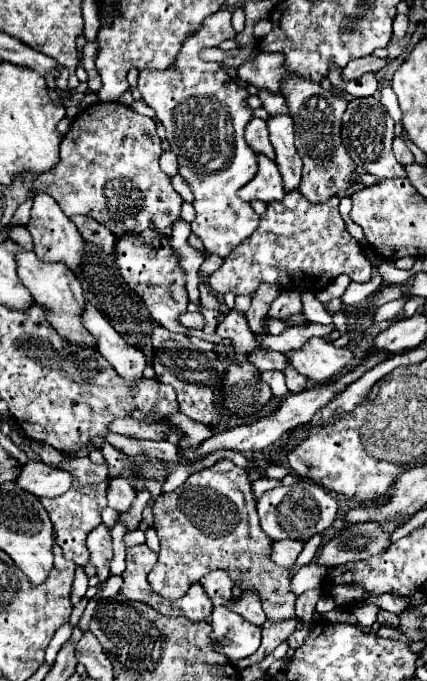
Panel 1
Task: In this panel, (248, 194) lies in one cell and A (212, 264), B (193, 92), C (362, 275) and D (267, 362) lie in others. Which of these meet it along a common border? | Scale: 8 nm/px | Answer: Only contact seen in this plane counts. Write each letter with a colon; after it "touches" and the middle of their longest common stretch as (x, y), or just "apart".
A: apart
B: touches (248, 182)
C: touches (278, 200)
D: apart

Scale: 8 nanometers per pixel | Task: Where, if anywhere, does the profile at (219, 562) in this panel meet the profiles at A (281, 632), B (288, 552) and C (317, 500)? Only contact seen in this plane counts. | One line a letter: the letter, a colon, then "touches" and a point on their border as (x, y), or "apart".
A: touches (281, 621)
B: touches (276, 562)
C: touches (259, 522)

